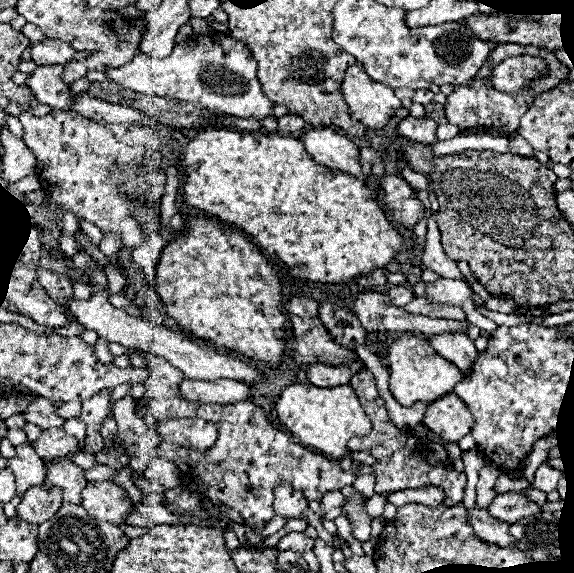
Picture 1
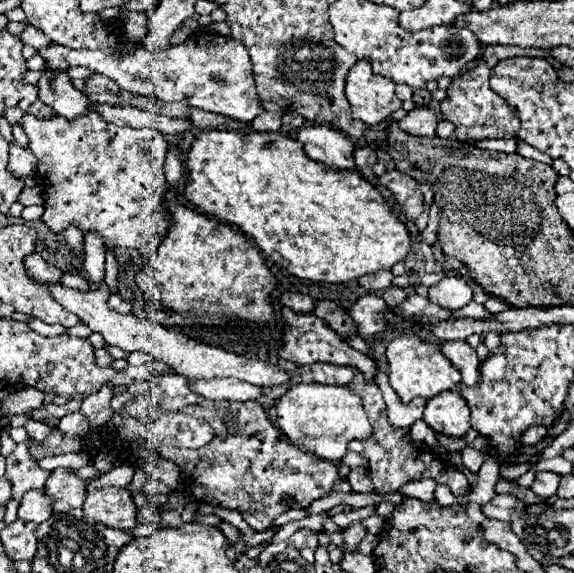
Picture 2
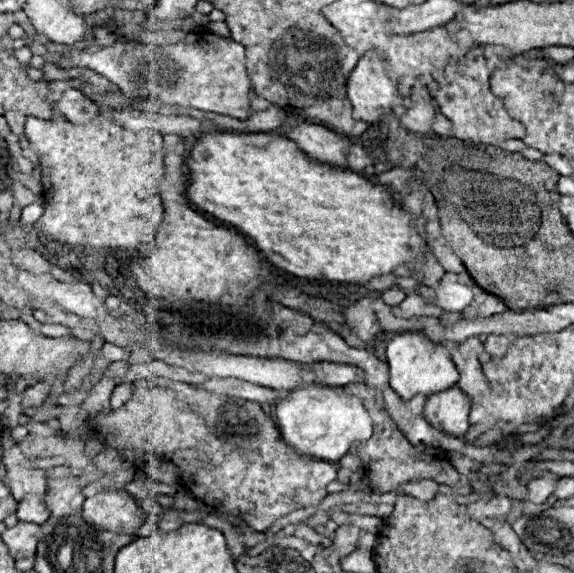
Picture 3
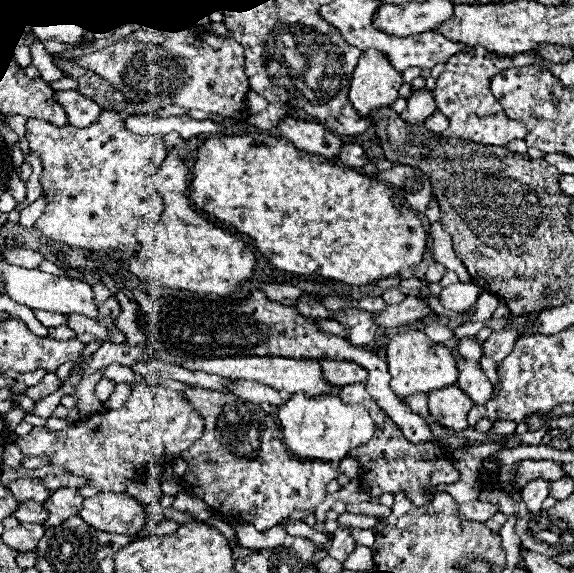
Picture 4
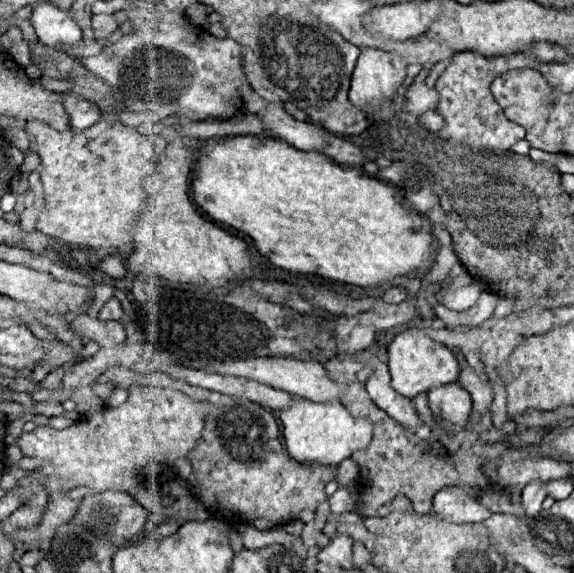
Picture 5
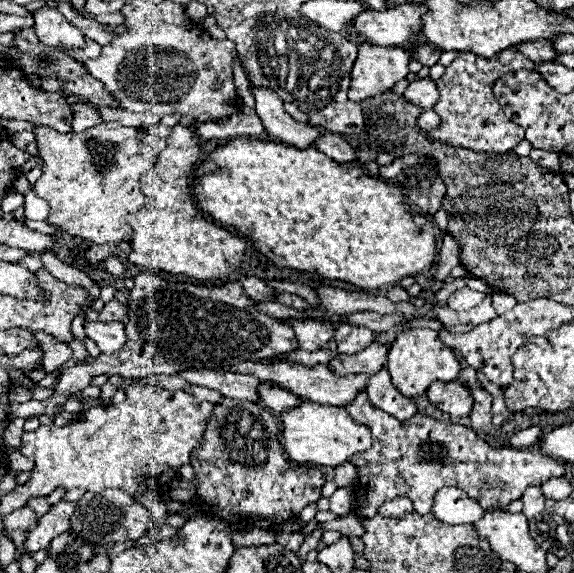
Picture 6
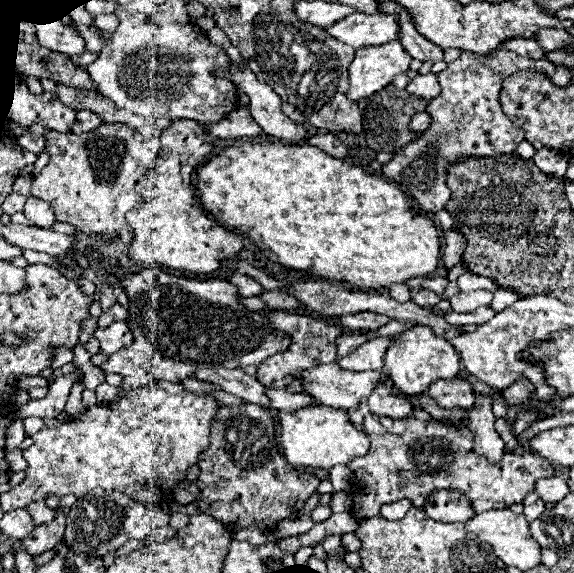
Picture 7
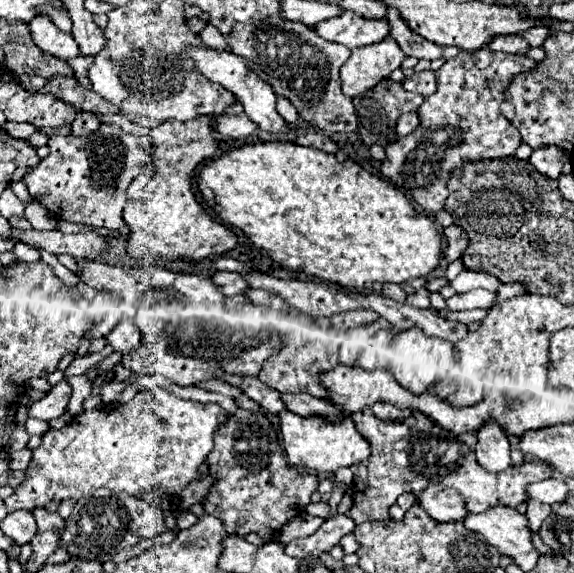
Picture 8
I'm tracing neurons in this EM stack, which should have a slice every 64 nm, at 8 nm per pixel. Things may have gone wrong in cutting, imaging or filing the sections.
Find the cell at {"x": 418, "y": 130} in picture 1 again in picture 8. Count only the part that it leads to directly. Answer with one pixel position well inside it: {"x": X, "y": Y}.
{"x": 425, "y": 83}

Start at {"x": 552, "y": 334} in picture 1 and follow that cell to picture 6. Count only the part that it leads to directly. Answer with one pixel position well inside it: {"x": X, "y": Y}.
{"x": 551, "y": 372}

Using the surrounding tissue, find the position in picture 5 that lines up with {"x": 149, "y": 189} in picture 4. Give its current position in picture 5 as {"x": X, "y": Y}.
{"x": 149, "y": 189}

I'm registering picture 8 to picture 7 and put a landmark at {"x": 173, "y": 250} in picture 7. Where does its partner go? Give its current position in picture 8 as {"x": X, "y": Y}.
{"x": 169, "y": 249}

